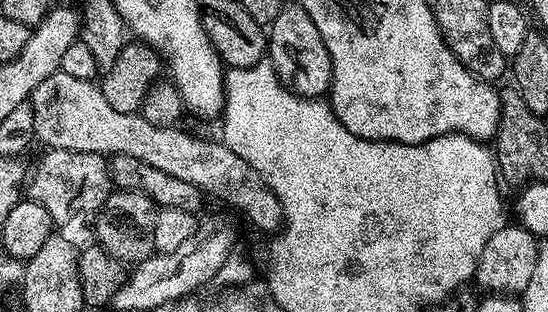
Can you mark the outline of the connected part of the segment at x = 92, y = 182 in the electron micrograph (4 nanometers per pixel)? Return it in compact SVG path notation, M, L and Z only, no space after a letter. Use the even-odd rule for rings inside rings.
M51 148L45 149L43 152L45 154L41 156L36 171L33 174L31 171L30 177L27 179L27 197L33 202L42 204L42 208L46 208L46 212L50 212L52 221L57 227L64 226L67 222L74 221L75 218L84 218L87 214L89 216L99 214L100 209L104 207L104 201L108 199L109 194L113 193L114 190L110 166L105 155L74 152L73 150L54 150Z

